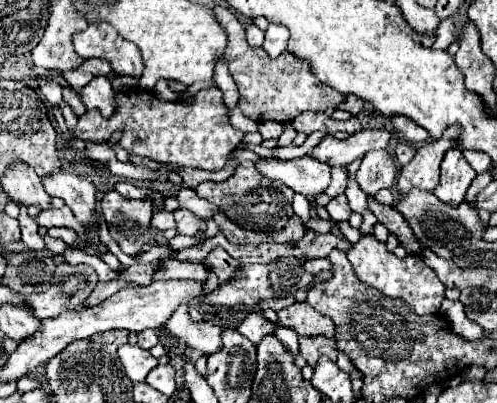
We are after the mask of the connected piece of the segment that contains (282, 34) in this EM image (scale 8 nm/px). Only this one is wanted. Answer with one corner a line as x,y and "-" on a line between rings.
269,25
269,29
265,31
265,43
263,49
267,51
269,57
279,57
283,51
287,51
287,39
289,39
289,31
283,25

